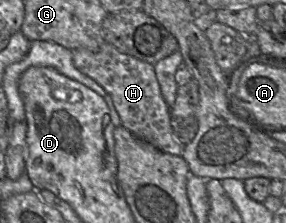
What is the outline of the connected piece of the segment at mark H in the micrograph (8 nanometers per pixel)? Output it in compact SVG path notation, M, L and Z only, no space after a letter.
M104 42L97 51L72 51L74 66L82 74L96 81L111 96L122 127L155 148L172 155L182 155L185 145L174 135L170 122L170 108L166 104L152 64L124 54Z

